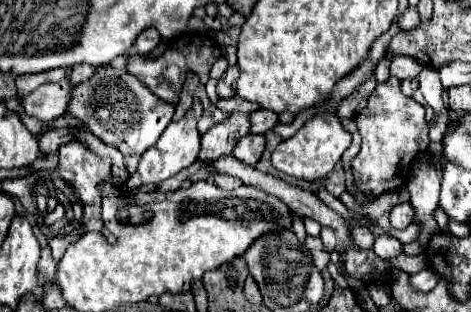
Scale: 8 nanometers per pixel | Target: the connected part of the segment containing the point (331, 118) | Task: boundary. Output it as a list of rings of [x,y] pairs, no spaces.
[[[320,115],[304,123],[304,127],[290,139],[284,139],[272,153],[272,165],[296,179],[304,181],[320,181],[324,179],[342,157],[342,153],[350,147],[352,135],[340,125],[336,115]]]

